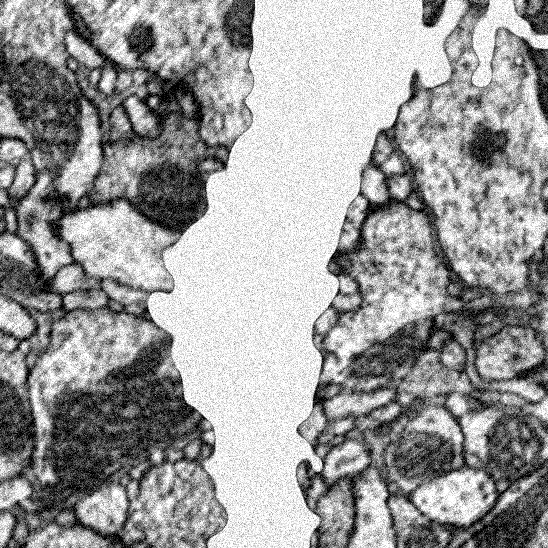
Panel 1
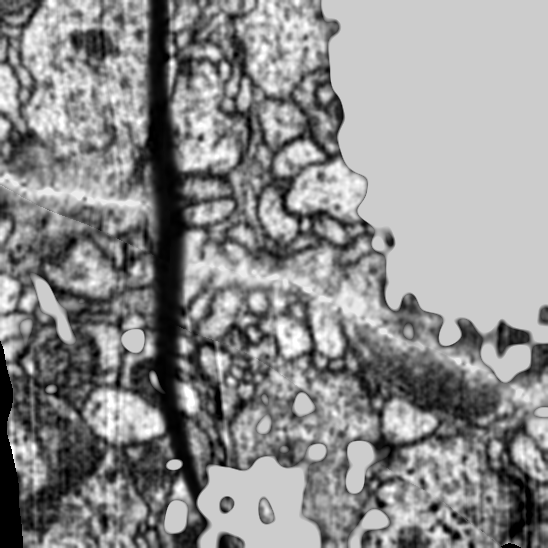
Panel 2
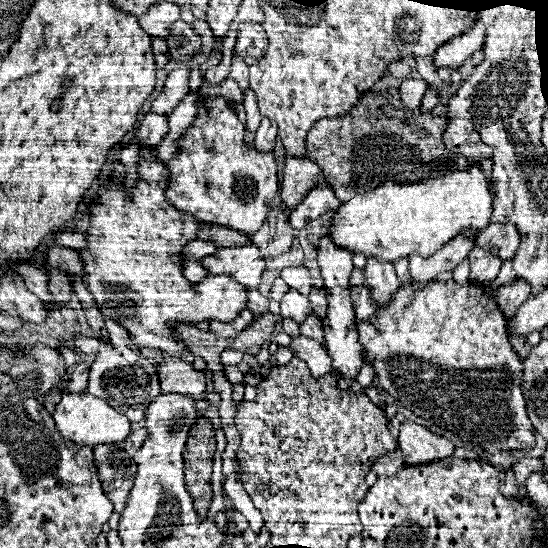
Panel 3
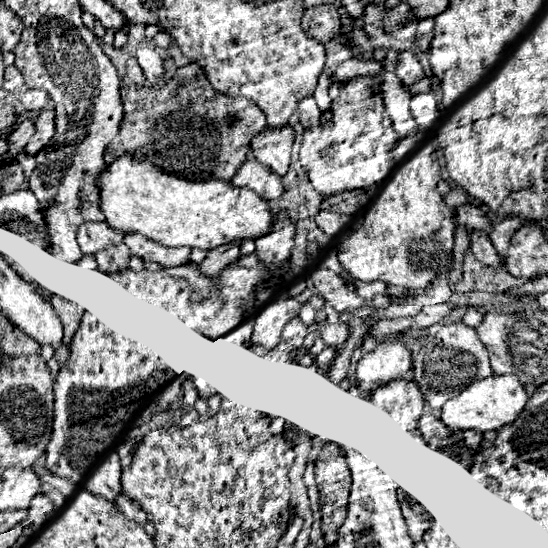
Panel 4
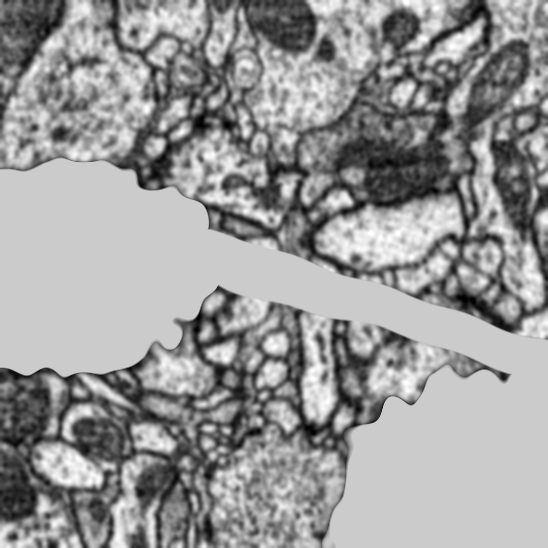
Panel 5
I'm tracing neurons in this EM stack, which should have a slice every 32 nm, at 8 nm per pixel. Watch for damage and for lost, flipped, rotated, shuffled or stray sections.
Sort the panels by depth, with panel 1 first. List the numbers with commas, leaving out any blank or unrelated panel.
1, 2, 4, 3, 5

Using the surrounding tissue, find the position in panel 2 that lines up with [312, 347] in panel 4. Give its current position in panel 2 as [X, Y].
[240, 369]

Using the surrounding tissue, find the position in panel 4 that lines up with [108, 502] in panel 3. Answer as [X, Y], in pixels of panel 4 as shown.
[426, 531]

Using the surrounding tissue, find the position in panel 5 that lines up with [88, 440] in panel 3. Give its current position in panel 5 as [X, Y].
[64, 486]

